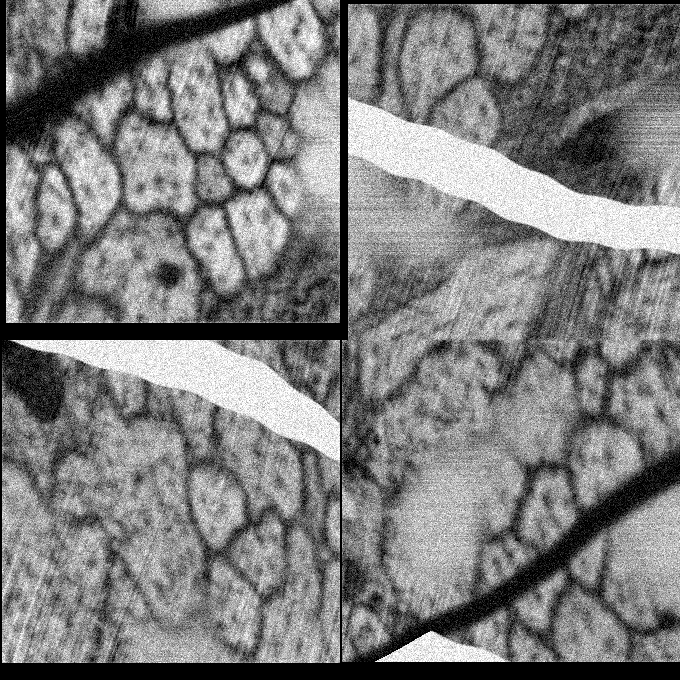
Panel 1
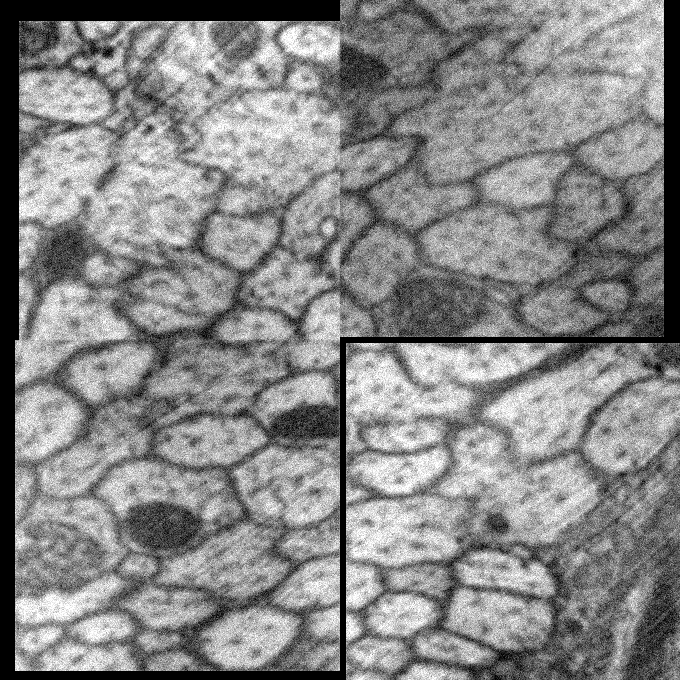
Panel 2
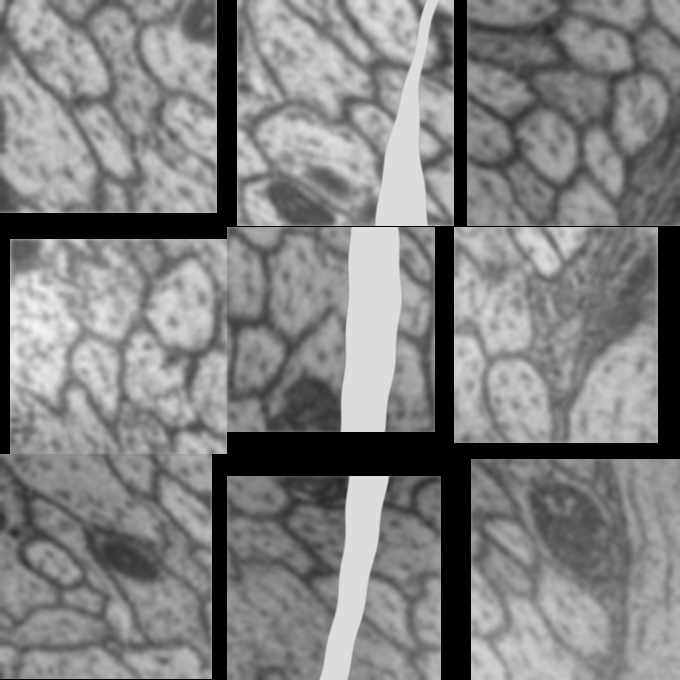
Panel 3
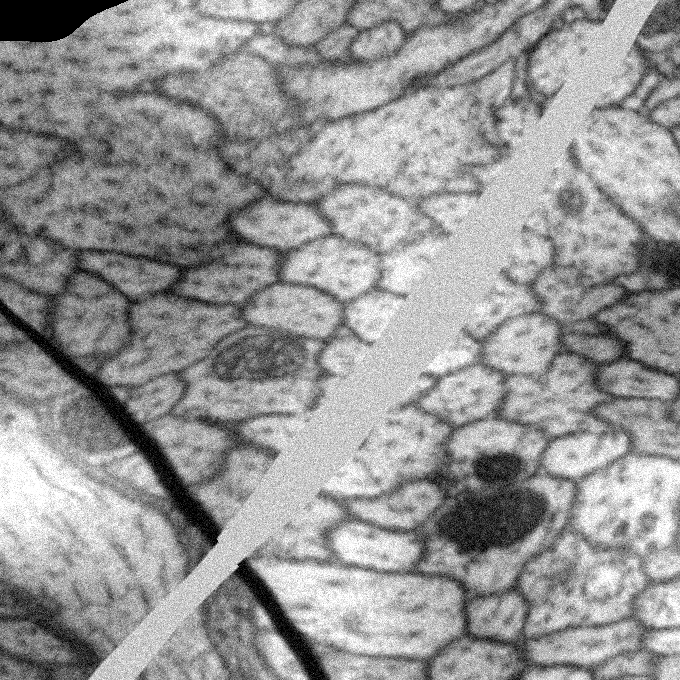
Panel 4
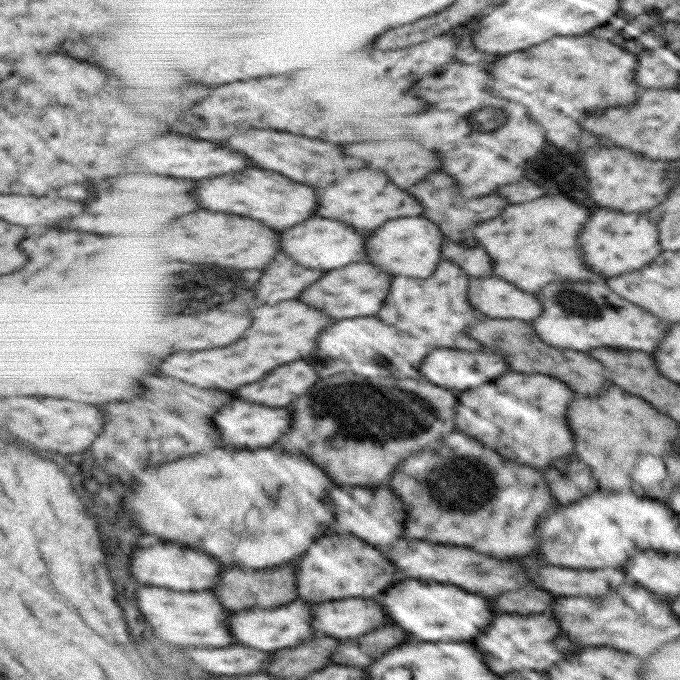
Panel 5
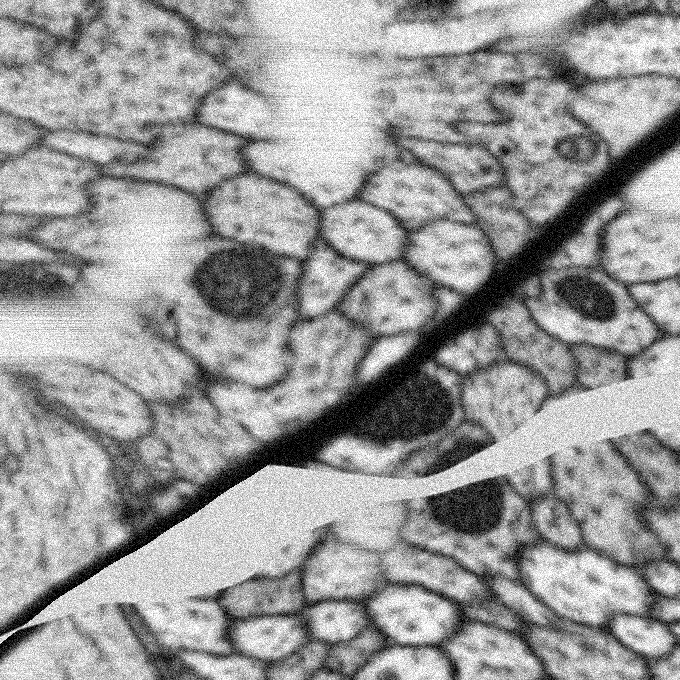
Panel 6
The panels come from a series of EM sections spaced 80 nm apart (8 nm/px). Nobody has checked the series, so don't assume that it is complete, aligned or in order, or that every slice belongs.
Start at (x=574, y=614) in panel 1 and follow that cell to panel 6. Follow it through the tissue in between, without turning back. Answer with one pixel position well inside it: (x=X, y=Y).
(x=264, y=212)

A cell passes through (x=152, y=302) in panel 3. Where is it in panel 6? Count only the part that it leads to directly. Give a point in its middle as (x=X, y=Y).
(x=461, y=255)

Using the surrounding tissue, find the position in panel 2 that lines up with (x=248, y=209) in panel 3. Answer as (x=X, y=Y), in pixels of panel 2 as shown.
(x=279, y=393)

